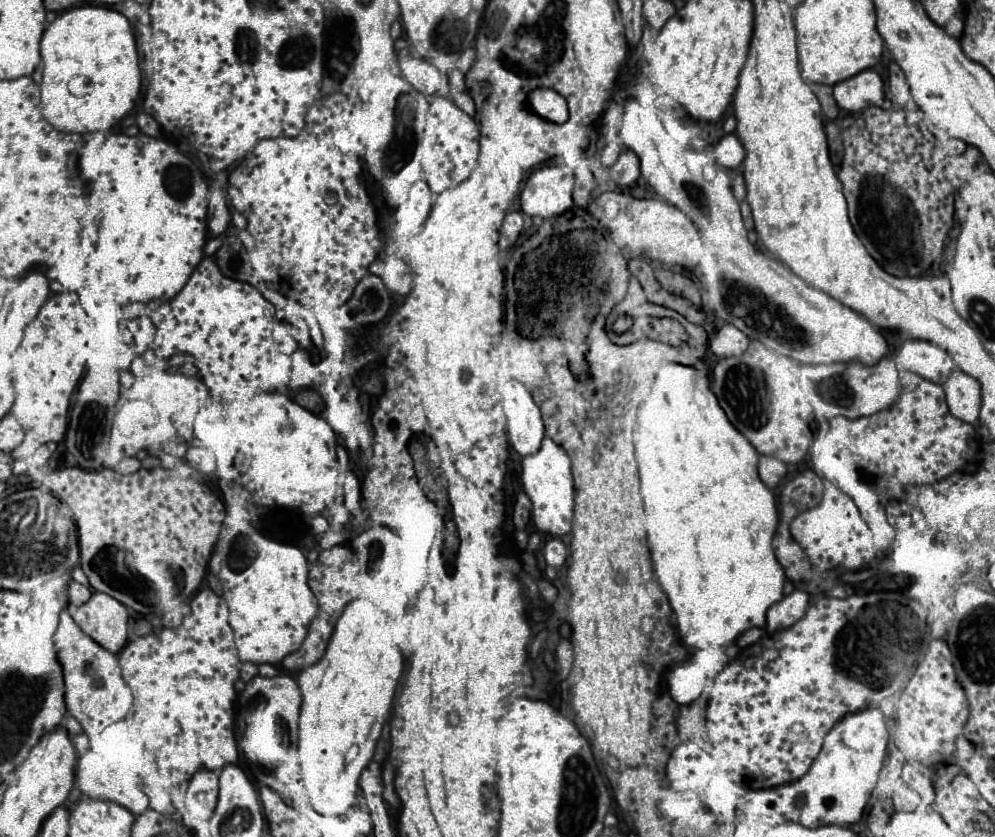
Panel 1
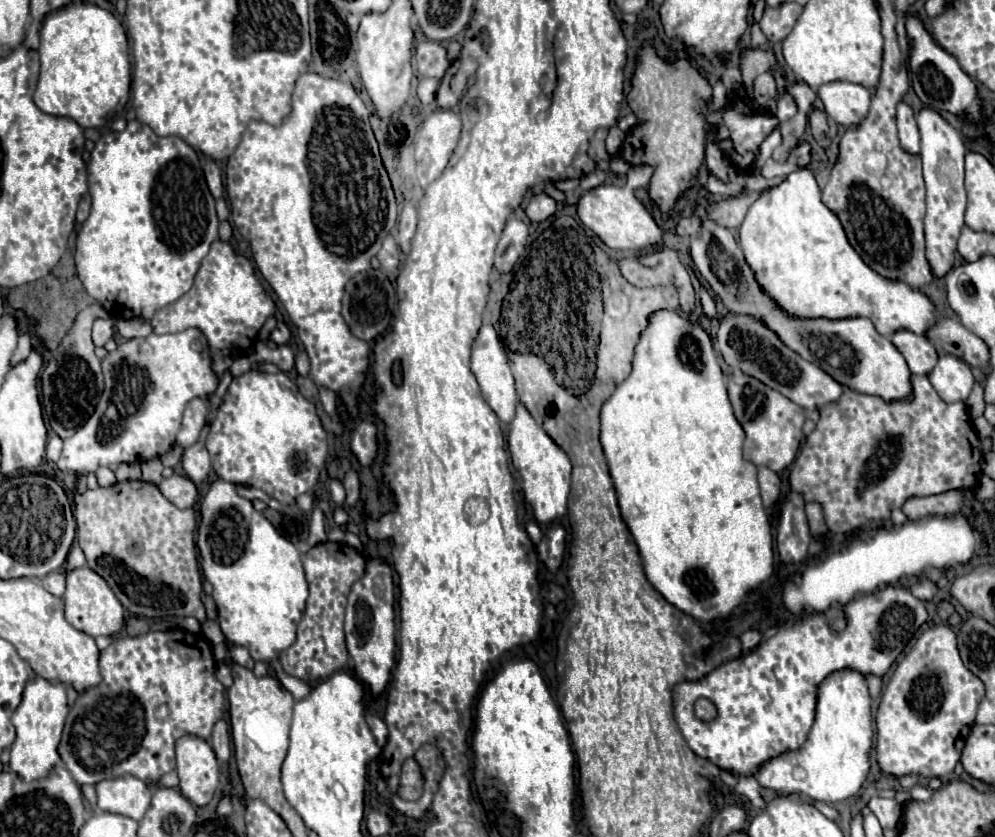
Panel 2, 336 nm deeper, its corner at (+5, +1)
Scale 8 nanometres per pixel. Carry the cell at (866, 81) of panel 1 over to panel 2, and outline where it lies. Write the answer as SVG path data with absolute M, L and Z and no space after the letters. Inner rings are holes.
M829 82L819 86L827 116L841 126L857 126L869 112L869 90L853 82Z

